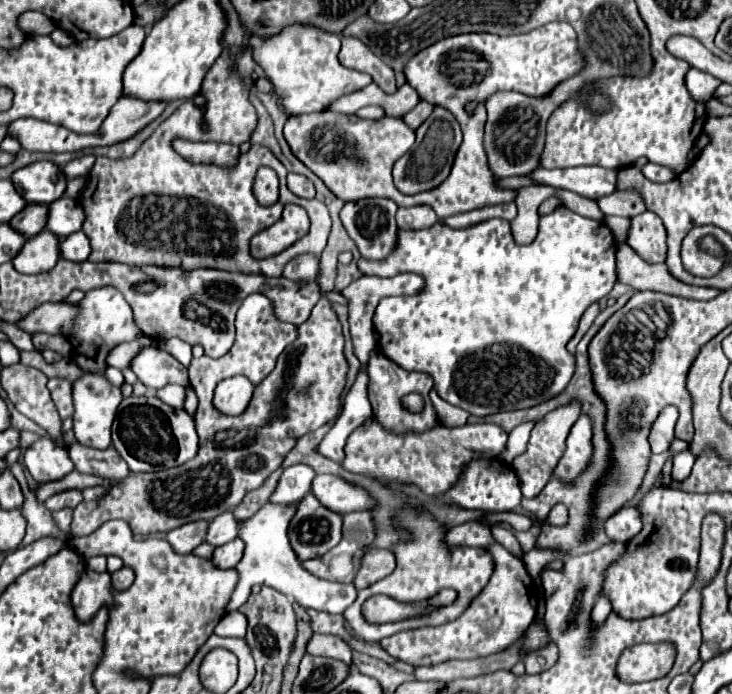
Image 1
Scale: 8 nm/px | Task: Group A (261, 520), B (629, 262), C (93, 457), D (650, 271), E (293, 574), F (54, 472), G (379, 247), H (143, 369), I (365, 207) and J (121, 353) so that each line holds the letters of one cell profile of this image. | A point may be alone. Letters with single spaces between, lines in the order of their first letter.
A E
B D
C
F
G I
H
J

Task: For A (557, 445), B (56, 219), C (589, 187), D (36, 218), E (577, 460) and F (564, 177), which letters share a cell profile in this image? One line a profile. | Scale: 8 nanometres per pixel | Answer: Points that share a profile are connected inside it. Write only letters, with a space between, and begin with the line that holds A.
A
B
C F
D
E

